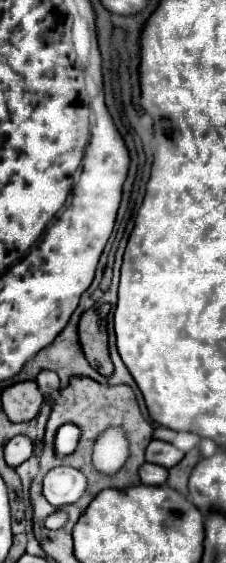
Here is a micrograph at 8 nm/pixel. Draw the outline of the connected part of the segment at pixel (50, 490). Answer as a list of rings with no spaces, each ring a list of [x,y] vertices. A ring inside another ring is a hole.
[[[73,467],[51,469],[43,479],[43,495],[53,507],[71,505],[85,491],[85,475]]]

